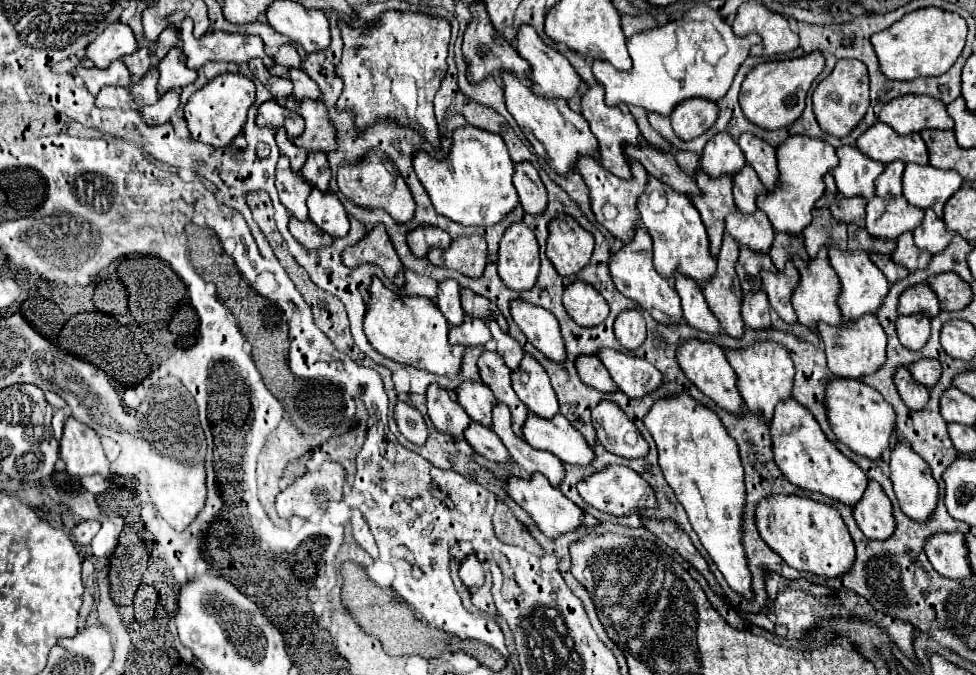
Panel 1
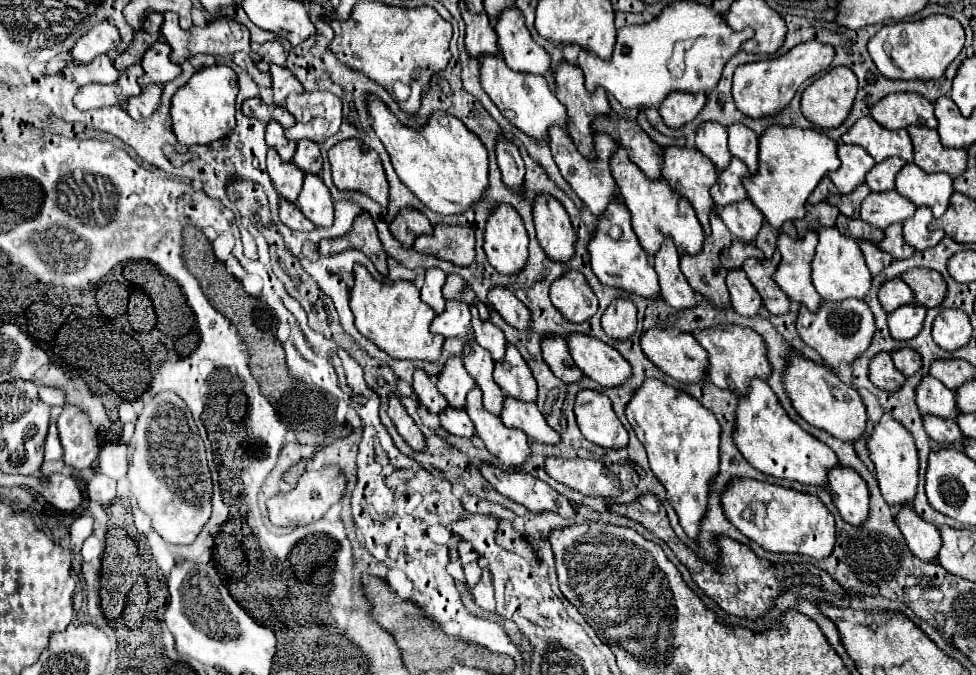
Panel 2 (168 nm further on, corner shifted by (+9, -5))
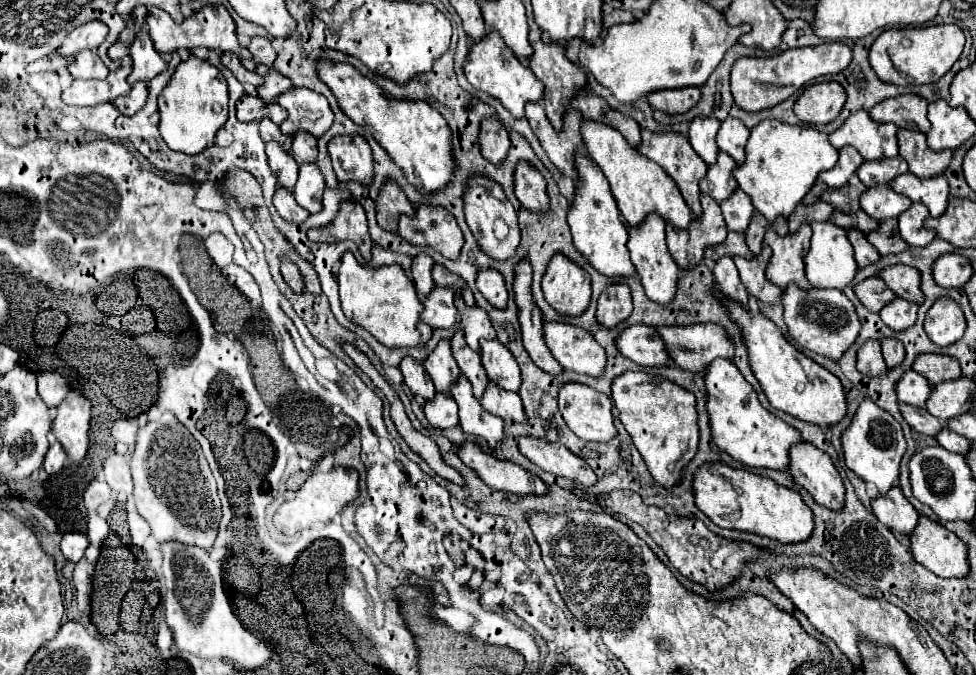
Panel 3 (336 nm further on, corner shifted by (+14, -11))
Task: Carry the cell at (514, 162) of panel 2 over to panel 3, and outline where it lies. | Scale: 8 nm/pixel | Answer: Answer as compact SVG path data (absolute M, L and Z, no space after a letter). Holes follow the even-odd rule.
M496 117L482 121L478 143L484 159L492 161L494 165L506 161L506 155L510 151L510 139L508 139L508 131Z

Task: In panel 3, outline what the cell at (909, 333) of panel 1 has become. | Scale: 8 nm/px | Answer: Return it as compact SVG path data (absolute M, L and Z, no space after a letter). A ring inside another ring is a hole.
M896 297L894 303L888 303L882 311L880 311L880 319L894 331L906 331L906 327L914 325L916 319L916 311L918 305L910 303L906 299Z

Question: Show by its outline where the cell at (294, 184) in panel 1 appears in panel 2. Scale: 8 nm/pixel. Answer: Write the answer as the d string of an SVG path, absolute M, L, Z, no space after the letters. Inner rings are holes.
M269 149L269 153L267 153L267 171L273 179L273 185L279 193L279 197L287 199L287 201L297 201L297 195L303 187L305 173L299 167L295 167L293 161L289 161L289 163L281 161L281 157L275 149Z

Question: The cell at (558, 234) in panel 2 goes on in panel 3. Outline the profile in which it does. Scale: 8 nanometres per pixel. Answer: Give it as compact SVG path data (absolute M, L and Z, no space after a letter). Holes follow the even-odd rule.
M520 163L514 171L514 193L518 201L534 211L534 213L546 213L546 207L550 207L550 199L546 193L546 181L544 177L528 163Z

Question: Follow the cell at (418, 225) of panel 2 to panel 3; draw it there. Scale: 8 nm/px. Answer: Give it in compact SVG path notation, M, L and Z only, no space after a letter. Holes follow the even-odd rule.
M388 183L388 185L382 187L380 197L378 197L376 203L378 203L376 205L378 225L384 231L390 231L390 233L396 233L398 231L398 219L402 215L414 217L414 213L416 213L416 209L406 199L406 195L402 193L402 189L398 185L394 185L394 183Z

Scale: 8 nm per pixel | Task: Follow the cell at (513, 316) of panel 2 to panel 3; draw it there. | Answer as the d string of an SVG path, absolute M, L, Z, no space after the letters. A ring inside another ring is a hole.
M482 269L482 271L478 273L476 287L478 287L478 291L486 297L486 301L488 301L492 307L506 309L508 291L506 291L504 279L502 279L502 275L500 275L498 271L494 271L494 269Z

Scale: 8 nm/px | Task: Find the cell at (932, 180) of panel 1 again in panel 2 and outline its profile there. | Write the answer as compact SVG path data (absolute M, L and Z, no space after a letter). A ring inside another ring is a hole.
M907 163L895 181L895 189L915 205L927 205L935 217L941 217L949 207L953 181L947 173L925 173L913 163Z

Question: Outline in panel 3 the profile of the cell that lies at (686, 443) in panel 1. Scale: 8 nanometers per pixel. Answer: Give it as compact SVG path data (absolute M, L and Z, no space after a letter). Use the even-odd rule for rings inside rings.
M626 371L612 381L612 399L622 425L646 461L654 481L666 489L680 485L684 467L694 459L700 445L696 397L662 377L642 371Z

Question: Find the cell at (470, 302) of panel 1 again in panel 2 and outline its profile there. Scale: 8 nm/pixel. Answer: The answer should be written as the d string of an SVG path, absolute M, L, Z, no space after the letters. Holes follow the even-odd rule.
M447 275L447 283L443 285L443 295L445 299L457 299L467 305L471 305L475 299L473 289L459 275Z

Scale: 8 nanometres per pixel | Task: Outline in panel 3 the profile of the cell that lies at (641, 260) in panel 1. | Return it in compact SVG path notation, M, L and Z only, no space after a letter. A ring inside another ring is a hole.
M578 155L576 157L576 169L580 173L580 183L576 189L576 201L572 203L568 211L568 225L574 237L574 247L584 255L584 259L602 275L606 277L630 277L636 275L636 267L630 261L628 253L628 227L620 219L618 205L614 203L614 197L610 195L610 187L606 183L606 177L594 163Z

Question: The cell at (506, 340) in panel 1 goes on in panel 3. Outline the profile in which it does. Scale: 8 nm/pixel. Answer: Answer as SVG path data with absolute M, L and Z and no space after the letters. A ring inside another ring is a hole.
M456 293L456 309L460 313L460 323L464 327L464 337L470 349L480 353L480 339L496 339L496 331L486 315L484 309L480 307L468 307L462 297Z

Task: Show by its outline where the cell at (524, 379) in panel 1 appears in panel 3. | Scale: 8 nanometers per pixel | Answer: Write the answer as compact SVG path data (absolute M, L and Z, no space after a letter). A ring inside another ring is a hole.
M482 339L480 345L482 345L482 365L488 373L488 379L496 383L500 389L518 393L522 377L514 355L498 339L492 341Z

